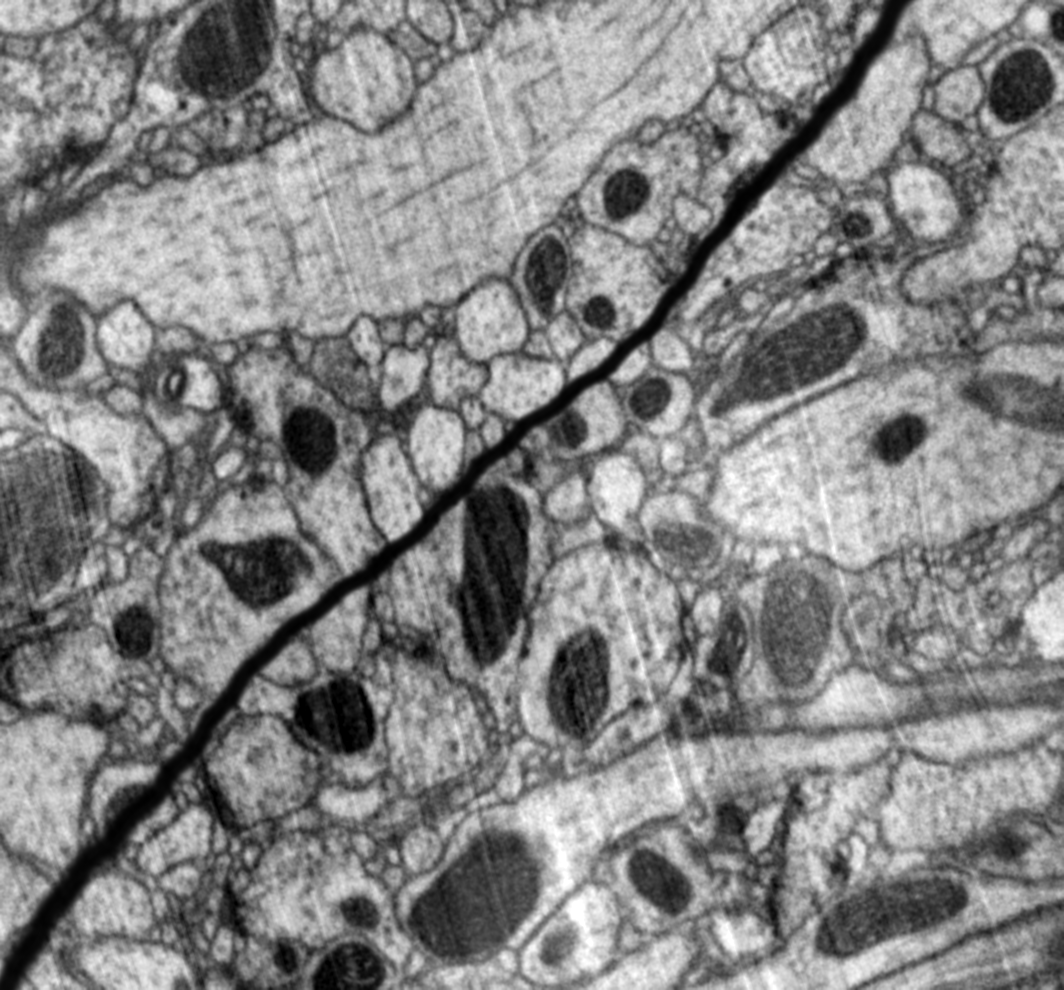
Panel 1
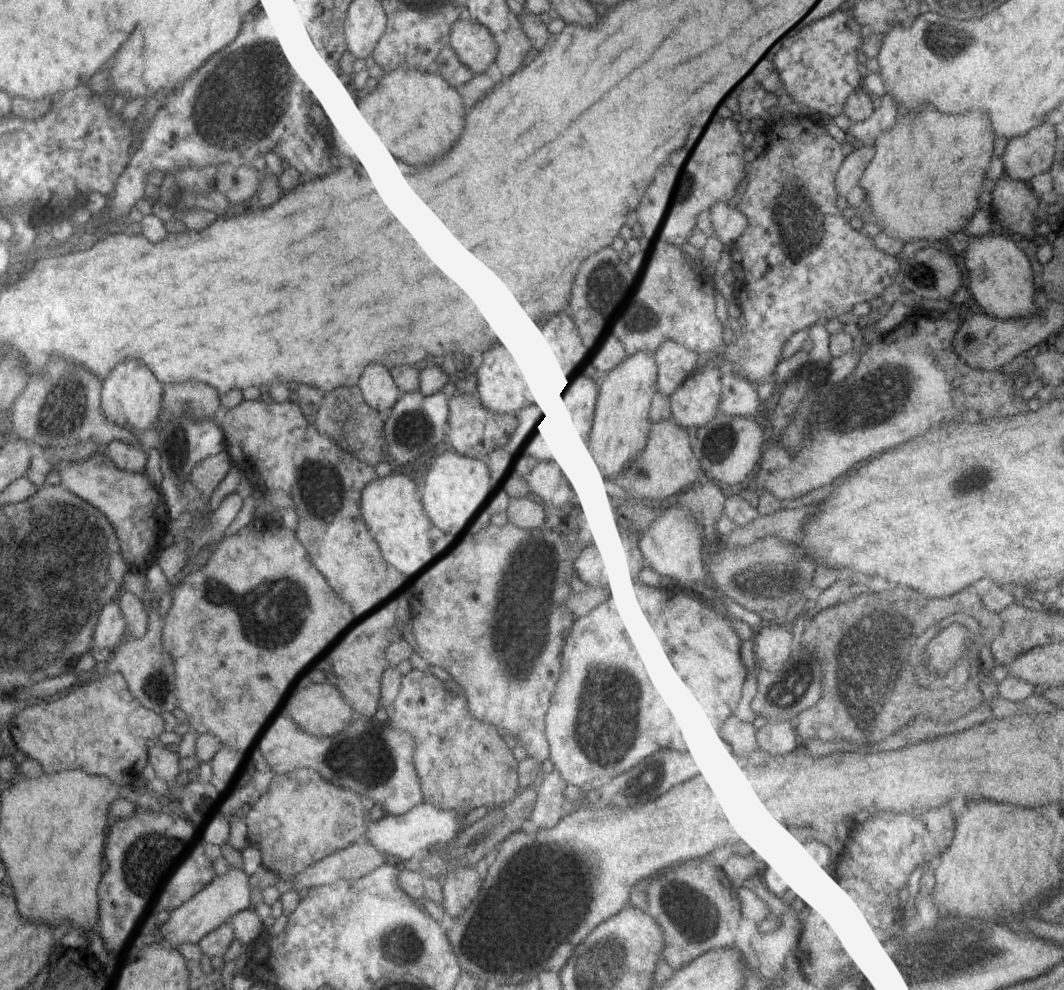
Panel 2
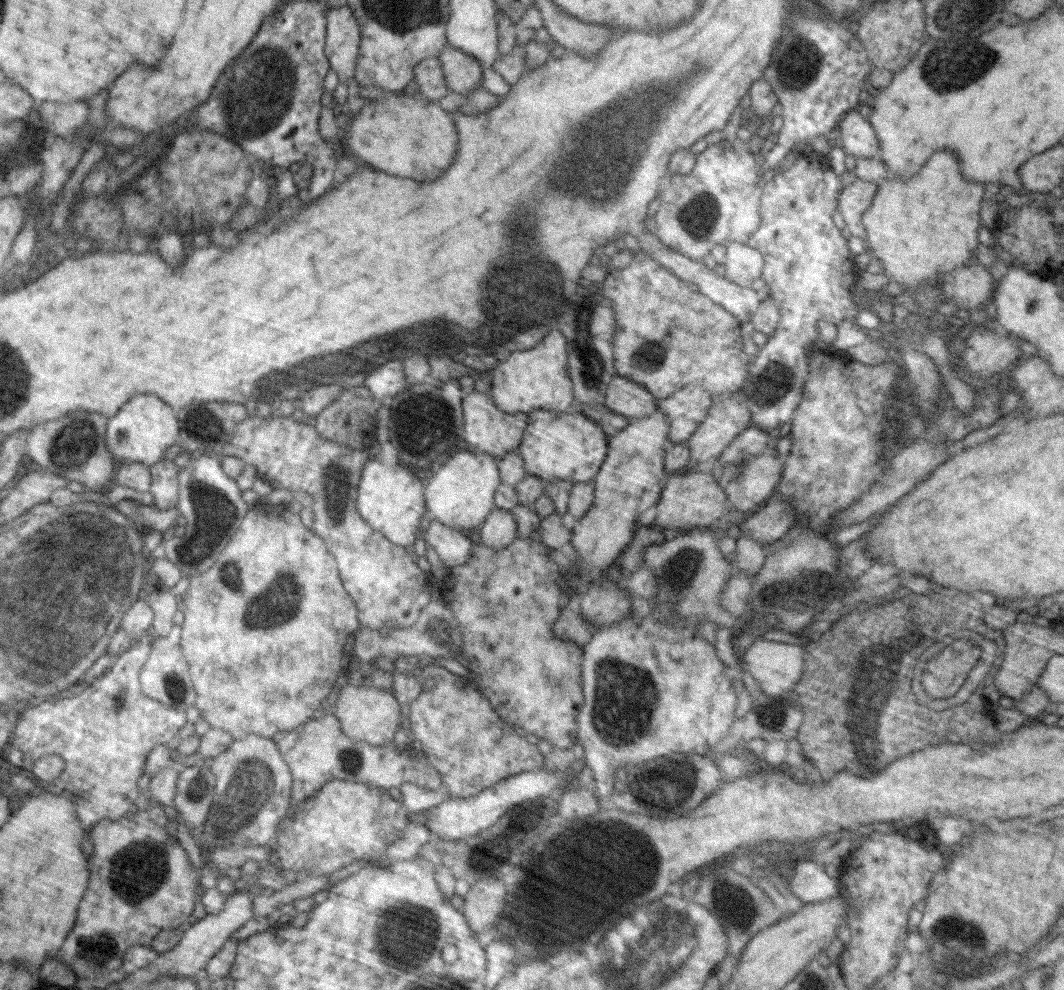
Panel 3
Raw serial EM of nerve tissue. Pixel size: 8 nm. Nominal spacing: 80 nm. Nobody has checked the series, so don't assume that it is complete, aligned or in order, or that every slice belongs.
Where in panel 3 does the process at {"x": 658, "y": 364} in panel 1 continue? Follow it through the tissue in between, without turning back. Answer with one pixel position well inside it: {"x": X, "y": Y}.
{"x": 751, "y": 444}

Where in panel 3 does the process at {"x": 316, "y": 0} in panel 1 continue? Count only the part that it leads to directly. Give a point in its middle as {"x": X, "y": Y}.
{"x": 343, "y": 36}

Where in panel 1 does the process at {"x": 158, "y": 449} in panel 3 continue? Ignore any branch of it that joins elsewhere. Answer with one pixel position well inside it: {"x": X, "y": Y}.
{"x": 126, "y": 337}

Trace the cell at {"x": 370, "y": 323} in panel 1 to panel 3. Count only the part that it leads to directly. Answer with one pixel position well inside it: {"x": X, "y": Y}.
{"x": 389, "y": 381}

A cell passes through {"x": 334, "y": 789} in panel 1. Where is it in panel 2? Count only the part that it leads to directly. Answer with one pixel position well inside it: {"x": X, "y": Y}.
{"x": 403, "y": 835}

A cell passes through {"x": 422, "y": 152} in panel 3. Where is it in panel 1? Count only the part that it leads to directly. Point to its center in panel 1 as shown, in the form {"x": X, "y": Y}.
{"x": 372, "y": 78}

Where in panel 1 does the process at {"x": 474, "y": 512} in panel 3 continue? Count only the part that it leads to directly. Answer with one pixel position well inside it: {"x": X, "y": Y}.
{"x": 437, "y": 446}

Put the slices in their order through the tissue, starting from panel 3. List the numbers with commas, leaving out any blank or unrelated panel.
3, 2, 1

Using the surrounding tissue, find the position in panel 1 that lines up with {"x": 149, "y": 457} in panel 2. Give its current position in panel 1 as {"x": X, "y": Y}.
{"x": 145, "y": 412}

